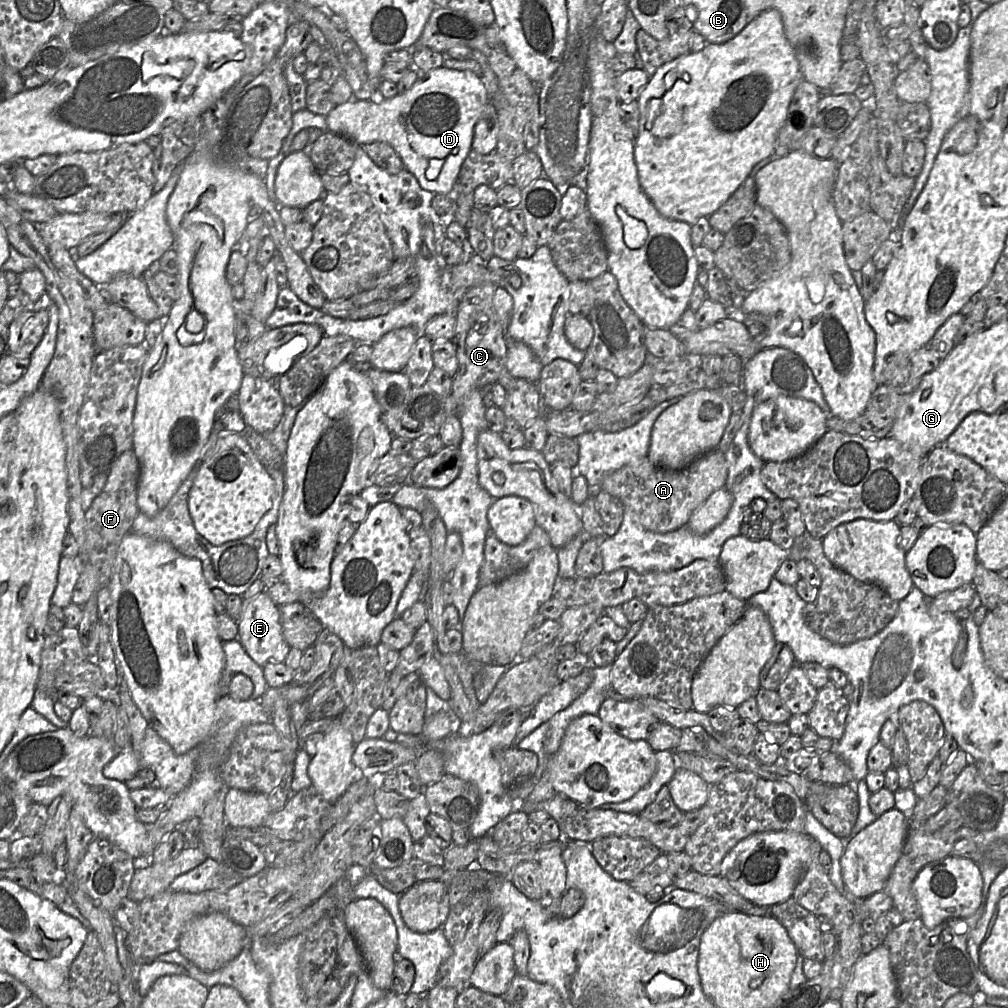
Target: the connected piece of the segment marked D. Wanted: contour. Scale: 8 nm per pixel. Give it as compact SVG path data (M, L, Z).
M439 67L419 73L412 87L403 94L380 103L354 100L336 105L326 116L327 131L341 135L357 145L386 142L401 158L405 169L415 176L421 188L433 194L453 195L459 171L472 148L474 130L489 102L489 94L480 77L472 71Z

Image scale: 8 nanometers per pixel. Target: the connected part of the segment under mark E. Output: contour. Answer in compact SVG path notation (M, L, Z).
M266 590L253 598L243 599L238 630L238 639L245 651L259 666L263 667L270 662L285 662L291 647L283 635L280 607L273 602Z

